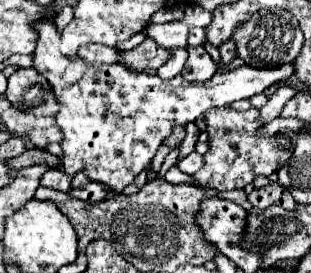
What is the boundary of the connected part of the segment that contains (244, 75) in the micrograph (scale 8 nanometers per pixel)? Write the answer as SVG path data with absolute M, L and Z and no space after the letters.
M41 21L37 33L39 39L33 53L33 67L53 85L61 105L57 125L63 133L63 171L73 175L81 169L91 181L101 181L111 191L121 191L125 185L133 183L135 175L151 163L173 127L195 121L209 109L263 93L267 87L289 79L293 73L291 63L281 65L281 69L253 69L241 65L231 73L215 73L205 83L191 83L181 75L163 81L157 75L129 71L119 63L87 67L83 59L65 59L59 51L59 33L53 21Z

